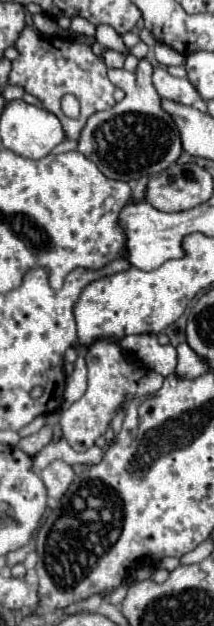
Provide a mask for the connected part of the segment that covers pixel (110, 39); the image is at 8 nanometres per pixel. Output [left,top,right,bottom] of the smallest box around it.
[96,25,126,55]

